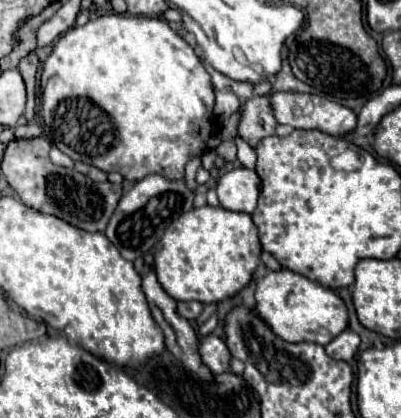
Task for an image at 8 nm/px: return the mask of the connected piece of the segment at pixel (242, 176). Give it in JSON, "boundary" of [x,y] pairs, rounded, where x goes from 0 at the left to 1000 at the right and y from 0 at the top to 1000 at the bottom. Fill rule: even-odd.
{"boundary":[[[586,400],[546,423],[541,471],[551,495],[571,505],[631,510],[641,495],[641,471],[651,457],[651,428],[636,404]]]}

